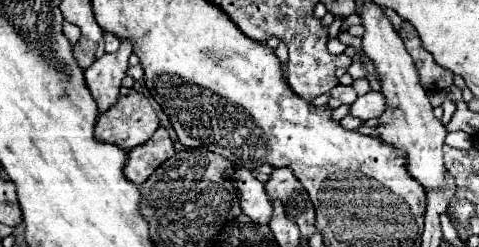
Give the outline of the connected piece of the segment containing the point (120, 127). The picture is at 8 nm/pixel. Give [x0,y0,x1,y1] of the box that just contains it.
[93,90,159,150]

